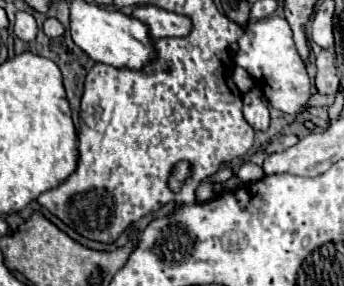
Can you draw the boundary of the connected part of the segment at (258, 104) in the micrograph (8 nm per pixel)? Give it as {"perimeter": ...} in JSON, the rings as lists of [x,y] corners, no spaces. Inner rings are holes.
{"perimeter":[[[254,85],[248,93],[244,93],[244,119],[254,127],[254,129],[268,129],[270,115],[268,115],[268,105],[260,89]]]}

